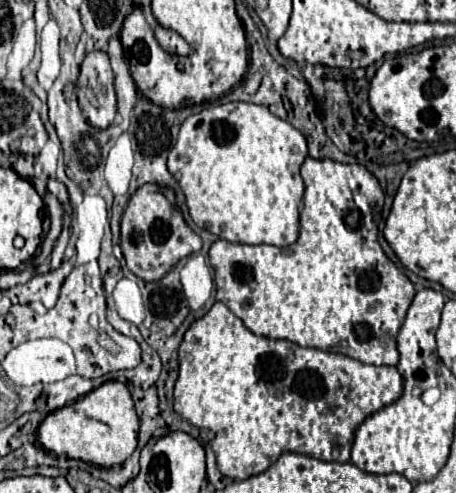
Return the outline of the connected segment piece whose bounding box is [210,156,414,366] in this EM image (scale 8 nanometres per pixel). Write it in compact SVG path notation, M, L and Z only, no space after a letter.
M308 156L300 168L304 180L304 208L300 212L300 236L292 246L248 246L216 240L210 248L216 300L224 302L254 334L284 338L300 346L340 352L364 364L398 364L396 336L414 298L414 284L400 272L378 244L378 226L372 210L384 204L384 192L374 174L360 164L316 160Z

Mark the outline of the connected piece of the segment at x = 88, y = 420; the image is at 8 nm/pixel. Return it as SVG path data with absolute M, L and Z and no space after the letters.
M110 380L94 388L74 404L50 412L38 426L38 440L46 450L58 456L78 458L96 466L110 468L122 464L136 450L138 426L140 420L128 386Z

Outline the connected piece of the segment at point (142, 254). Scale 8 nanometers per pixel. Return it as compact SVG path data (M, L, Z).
M148 184L140 186L128 200L120 222L120 248L128 268L142 280L160 280L180 258L202 248L202 240L182 218L178 206L164 192L148 192Z

